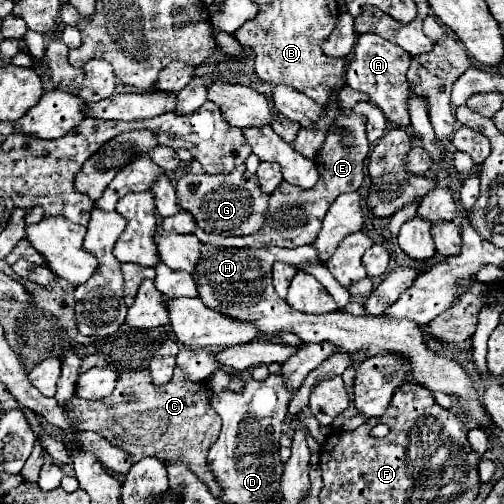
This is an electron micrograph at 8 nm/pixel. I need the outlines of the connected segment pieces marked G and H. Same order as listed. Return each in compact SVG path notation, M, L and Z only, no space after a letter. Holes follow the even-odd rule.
M246 166L234 168L230 174L184 174L176 184L180 206L194 216L204 232L222 236L250 236L264 226L270 194L262 192L258 176L246 176Z
M306 244L302 248L278 248L268 246L260 250L252 248L216 248L216 246L202 246L202 258L196 266L196 284L198 292L204 304L210 308L238 318L238 320L252 320L256 322L256 328L260 334L280 334L280 332L294 332L302 338L302 342L332 342L344 352L354 350L368 350L368 356L380 354L380 352L400 352L404 354L412 364L412 380L416 384L422 384L430 388L432 392L444 392L450 396L456 396L460 402L460 408L476 420L480 428L490 426L490 418L484 414L484 408L478 402L478 394L470 384L470 378L462 370L462 366L450 358L436 356L430 352L424 344L422 330L412 320L386 320L382 316L352 316L346 312L326 312L326 314L302 314L292 310L292 306L286 304L276 294L268 294L272 286L272 264L274 262L290 262L294 266L302 264L320 264L318 252L314 244ZM250 280L252 288L260 290L256 294L250 294Z

